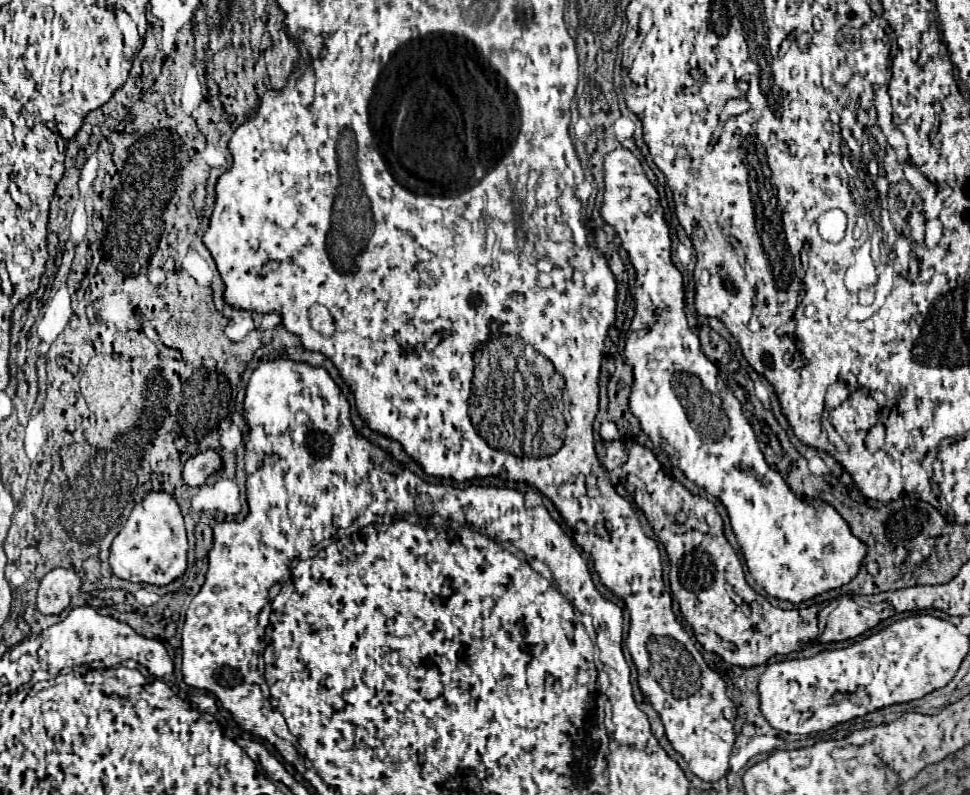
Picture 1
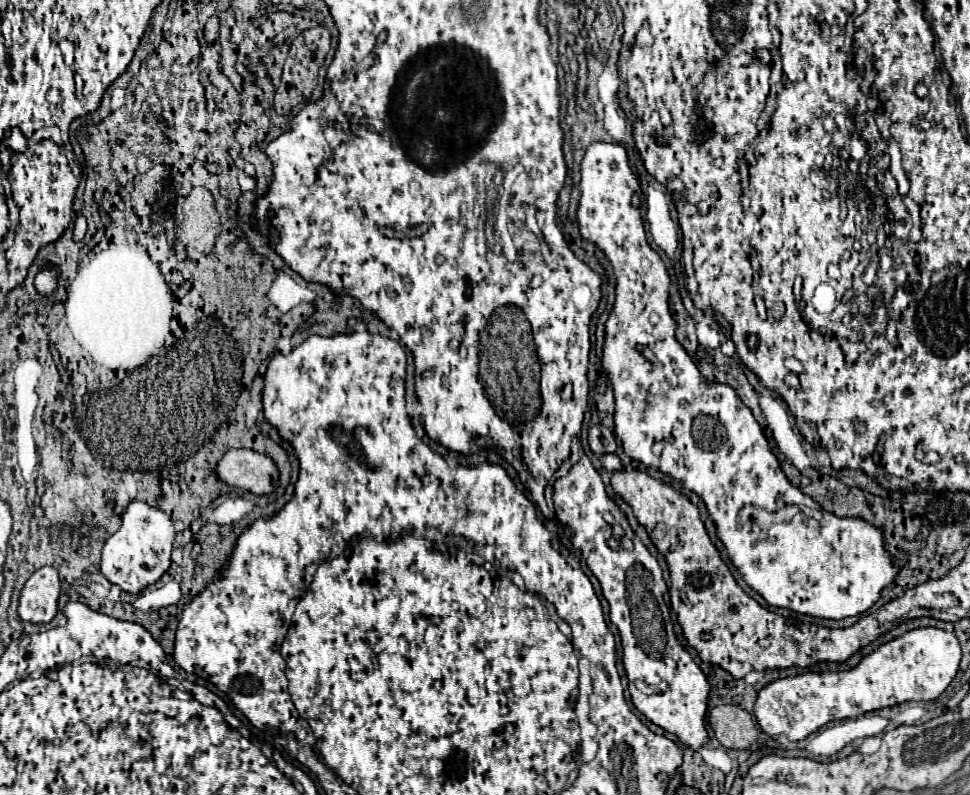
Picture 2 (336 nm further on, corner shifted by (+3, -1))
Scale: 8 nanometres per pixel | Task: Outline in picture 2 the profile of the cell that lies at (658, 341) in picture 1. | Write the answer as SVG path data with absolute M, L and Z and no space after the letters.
M593 142L581 160L579 188L579 232L585 240L595 242L595 246L605 252L617 276L615 306L605 322L601 364L613 386L615 434L621 438L625 454L645 466L669 474L701 496L733 566L739 570L743 580L767 600L767 604L827 620L843 620L847 616L867 612L899 572L891 554L887 554L883 546L883 530L861 518L839 518L829 512L823 512L821 522L799 512L791 522L771 524L765 532L751 524L739 526L739 512L745 506L765 506L769 512L777 512L781 506L789 504L791 494L795 494L793 502L805 504L805 498L799 496L801 492L789 480L785 480L779 460L771 452L761 426L753 418L751 410L741 402L737 392L729 384L709 384L697 370L695 362L687 356L685 348L675 340L675 320L669 314L669 274L659 254L647 244L641 212L631 202L633 194L639 190L639 182L629 168L625 148L621 144Z

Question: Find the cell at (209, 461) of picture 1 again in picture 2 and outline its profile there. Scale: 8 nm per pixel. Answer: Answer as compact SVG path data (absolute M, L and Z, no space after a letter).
M229 450L217 464L217 474L229 486L255 494L271 494L279 486L275 462L255 450Z

